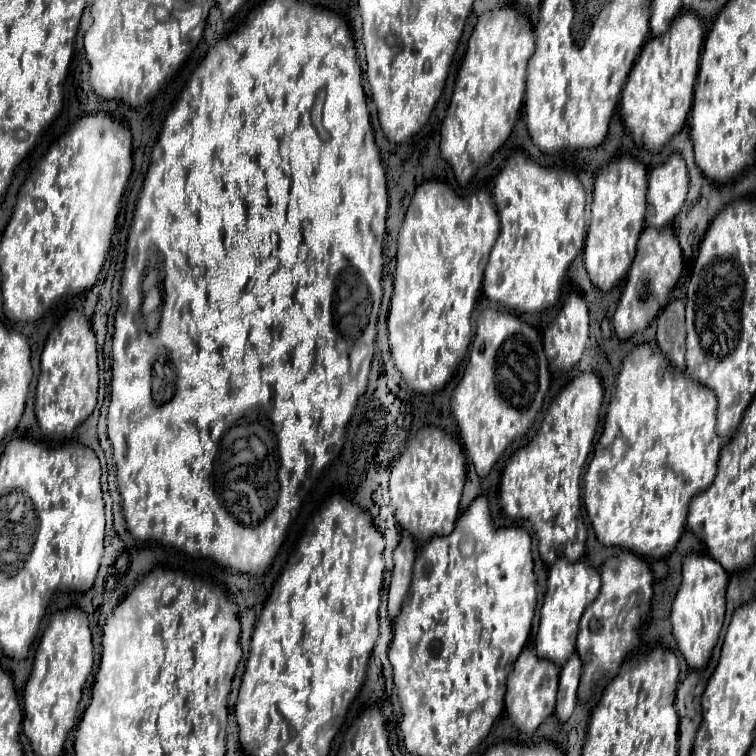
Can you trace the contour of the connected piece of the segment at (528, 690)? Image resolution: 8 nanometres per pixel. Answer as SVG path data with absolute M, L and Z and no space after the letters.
M525 648L507 676L507 694L505 694L505 710L519 732L533 734L541 726L541 722L553 714L557 686L559 686L559 668L555 664L549 664L549 660L539 660L531 648Z

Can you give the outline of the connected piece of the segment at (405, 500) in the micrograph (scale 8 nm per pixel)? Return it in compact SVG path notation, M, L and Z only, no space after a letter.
M421 428L391 470L389 494L397 524L409 532L417 544L425 544L433 536L451 534L459 516L465 478L465 454L461 446L441 428Z

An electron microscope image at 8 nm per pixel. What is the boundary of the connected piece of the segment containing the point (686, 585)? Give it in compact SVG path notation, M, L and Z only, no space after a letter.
M691 554L683 562L683 582L673 600L671 628L689 670L701 670L709 664L711 652L719 640L725 618L725 590L729 574L707 554Z

